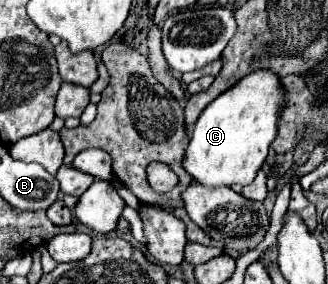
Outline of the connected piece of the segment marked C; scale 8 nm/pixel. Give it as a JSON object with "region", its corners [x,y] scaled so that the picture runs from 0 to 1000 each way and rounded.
{"region":[[[802,239],[753,261],[613,394],[564,535],[564,599],[625,655],[747,655],[771,641],[820,542],[826,500],[845,486],[845,444],[869,366],[875,317],[838,254]]]}

